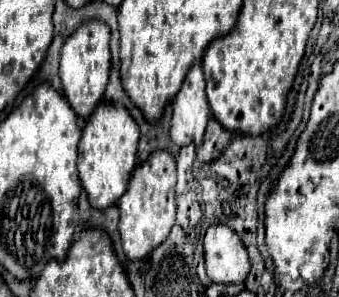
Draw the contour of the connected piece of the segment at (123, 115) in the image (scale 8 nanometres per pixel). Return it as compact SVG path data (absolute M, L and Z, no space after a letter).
M101 102L95 108L95 114L91 114L91 118L87 120L79 142L77 168L81 186L87 192L89 204L93 208L105 210L113 206L127 190L129 178L137 166L137 140L139 140L137 122L121 104Z

